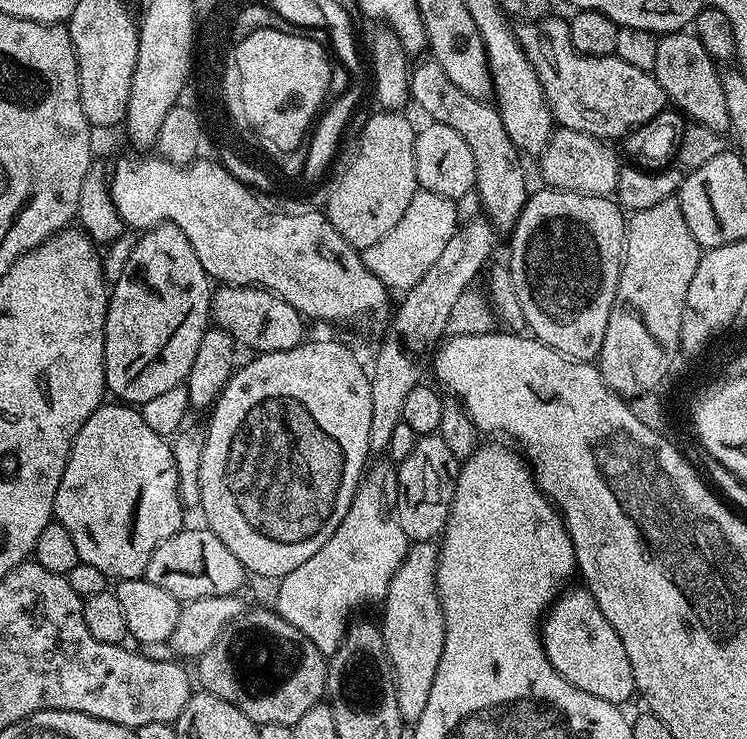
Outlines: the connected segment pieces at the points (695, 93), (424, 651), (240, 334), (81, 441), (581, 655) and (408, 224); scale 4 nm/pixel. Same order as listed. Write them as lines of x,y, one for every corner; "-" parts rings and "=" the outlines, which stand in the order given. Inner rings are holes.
673,30
663,33
657,39
658,54
654,58
654,73
661,89
665,91
667,99
676,103
685,112
689,121
706,126
712,132
724,134
730,125
726,110
726,99
720,81
721,73
717,61
702,46
702,42
692,30
=
413,543
382,601
382,635
388,660
392,663
392,677
396,679
398,710
406,722
422,718
422,710
426,710
426,702
430,698
430,686
434,686
434,674
438,674
438,662
442,662
444,615
436,593
437,555
435,543
=
225,284
212,293
211,319
215,327
226,331
237,345
253,348
253,353
281,352
305,343
305,317
282,297
258,288
254,284
=
123,402
108,403
101,403
86,418
74,438
72,453
54,498
54,520
70,534
81,564
95,566
116,582
138,580
143,577
156,547
185,527
186,509
178,494
178,466
174,466
171,443
154,434
135,407
=
569,587
561,592
553,600
551,608
542,621
542,641
546,658
550,666
554,666
554,670
558,670
558,674
562,674
566,682
578,686
578,690
586,690
586,694
594,694
594,698
602,698
617,706
627,705
627,700
631,696
635,697
637,690
630,658
626,658
626,646
622,646
622,638
614,634
614,626
606,622
606,614
598,610
598,602
588,593
587,587
579,587
=
417,190
414,198
410,198
410,206
406,206
406,214
402,214
402,222
398,222
386,238
363,249
366,270
370,270
370,274
374,274
374,278
382,281
389,290
396,291
397,288
400,294
409,292
415,284
422,282
422,274
434,266
457,227
456,201
447,200
442,194

